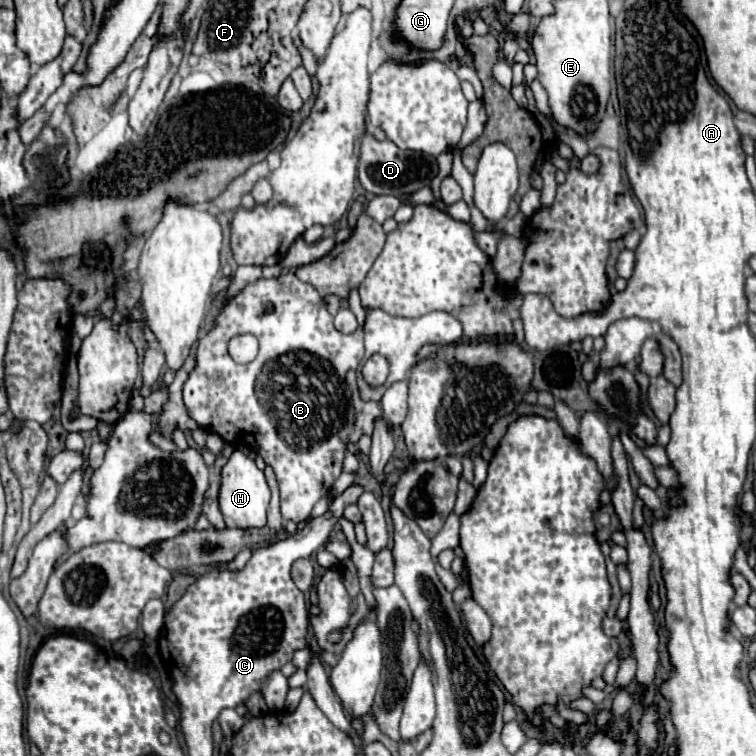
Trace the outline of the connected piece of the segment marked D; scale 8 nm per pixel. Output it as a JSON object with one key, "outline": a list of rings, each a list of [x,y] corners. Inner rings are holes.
{"outline":[[[364,130],[360,142],[360,162],[358,162],[358,182],[366,194],[390,194],[400,196],[412,190],[420,190],[422,186],[430,184],[438,172],[436,158],[430,154],[420,154],[414,150],[400,150],[394,142],[378,140],[372,132]]]}

